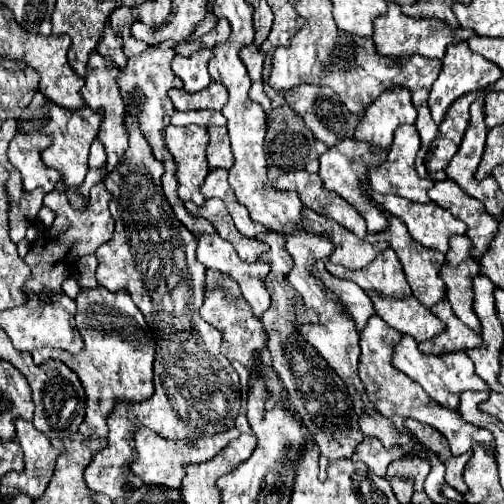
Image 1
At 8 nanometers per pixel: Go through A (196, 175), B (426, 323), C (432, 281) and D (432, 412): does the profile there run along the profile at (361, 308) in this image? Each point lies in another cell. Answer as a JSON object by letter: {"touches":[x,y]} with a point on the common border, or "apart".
{"A":"apart","B":{"touches":[370,301]},"C":"apart","D":{"touches":[366,322]}}

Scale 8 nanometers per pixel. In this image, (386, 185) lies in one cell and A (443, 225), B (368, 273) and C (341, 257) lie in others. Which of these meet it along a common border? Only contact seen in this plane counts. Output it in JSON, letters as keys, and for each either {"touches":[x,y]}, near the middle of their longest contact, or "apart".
{"A":{"touches":[400,196]},"B":"apart","C":"apart"}

